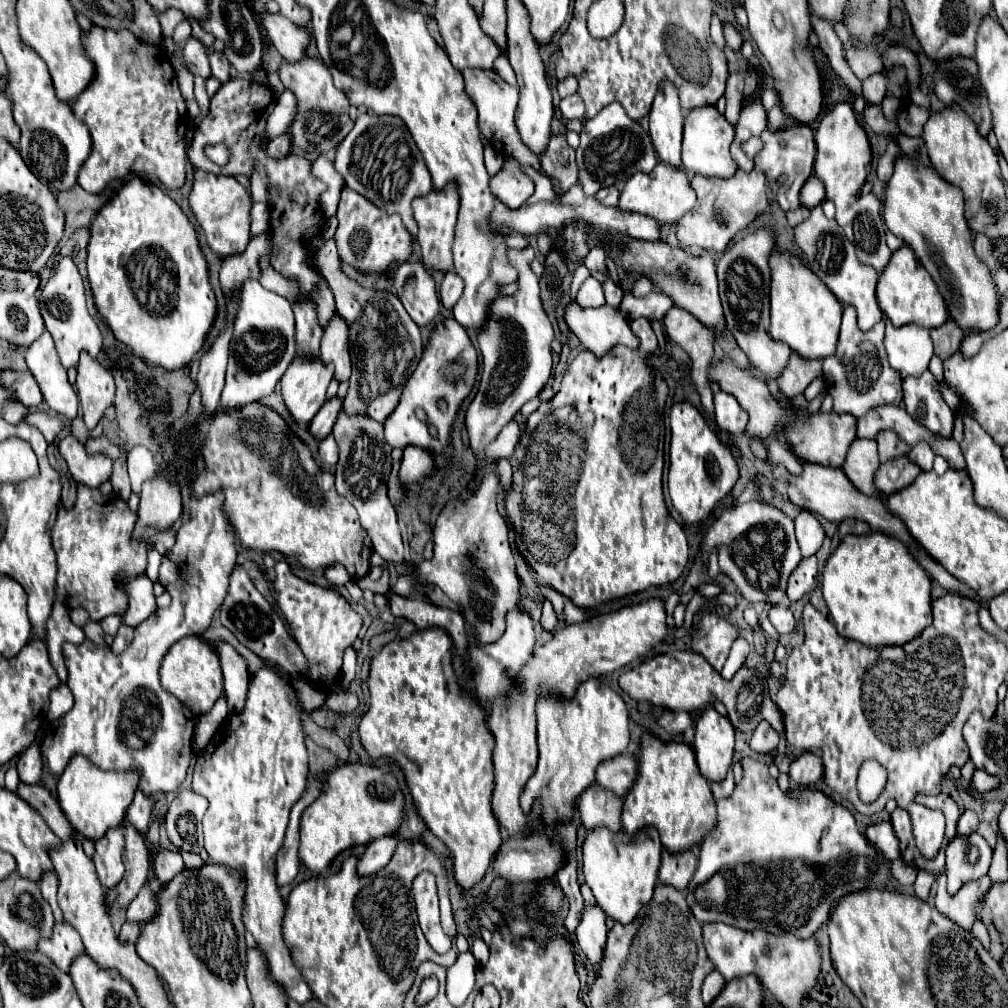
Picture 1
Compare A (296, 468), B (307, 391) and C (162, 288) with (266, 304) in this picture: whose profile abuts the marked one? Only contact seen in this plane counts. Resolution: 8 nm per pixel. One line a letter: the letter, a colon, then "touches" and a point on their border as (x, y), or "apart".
A: touches (238, 409)
B: touches (286, 368)
C: apart

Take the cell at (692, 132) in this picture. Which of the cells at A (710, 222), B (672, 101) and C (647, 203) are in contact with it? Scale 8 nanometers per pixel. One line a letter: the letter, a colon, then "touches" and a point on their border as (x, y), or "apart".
A: touches (713, 176)
B: touches (681, 139)
C: touches (685, 170)

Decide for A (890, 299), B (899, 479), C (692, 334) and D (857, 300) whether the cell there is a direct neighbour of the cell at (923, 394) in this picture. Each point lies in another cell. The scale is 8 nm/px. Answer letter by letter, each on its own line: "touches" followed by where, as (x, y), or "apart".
A: apart
B: apart
C: apart
D: apart

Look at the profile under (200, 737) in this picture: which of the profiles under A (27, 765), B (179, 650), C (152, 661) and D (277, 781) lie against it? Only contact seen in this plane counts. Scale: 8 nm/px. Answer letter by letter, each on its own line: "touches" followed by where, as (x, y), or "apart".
A: apart
B: touches (211, 708)
C: touches (194, 729)
D: touches (215, 736)

